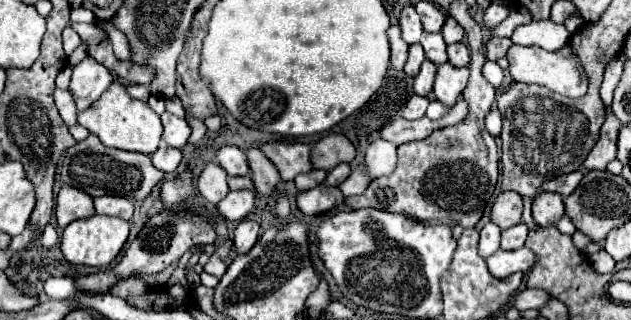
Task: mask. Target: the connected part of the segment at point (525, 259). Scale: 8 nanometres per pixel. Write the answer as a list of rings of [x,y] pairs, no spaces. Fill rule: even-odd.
[[[524,246],[518,250],[510,250],[510,252],[498,250],[490,258],[486,258],[486,264],[488,264],[488,270],[492,276],[508,278],[514,272],[528,272],[532,268],[534,260],[536,260],[534,252]]]

